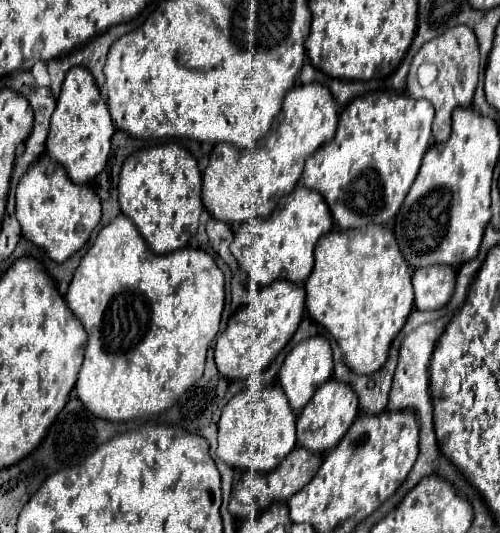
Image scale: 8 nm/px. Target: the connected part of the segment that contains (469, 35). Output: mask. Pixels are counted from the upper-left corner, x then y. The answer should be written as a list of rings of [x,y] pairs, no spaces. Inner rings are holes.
[[[458,25],[458,27],[448,29],[440,37],[428,41],[414,55],[414,61],[412,61],[412,67],[410,67],[410,73],[408,73],[406,93],[412,99],[424,97],[434,105],[436,119],[434,119],[432,135],[434,135],[436,143],[448,141],[452,111],[456,107],[470,107],[472,105],[472,97],[474,97],[474,91],[476,91],[476,85],[478,85],[478,61],[480,61],[480,57],[478,57],[476,35],[468,25]],[[416,71],[418,71],[418,77],[416,77]]]

